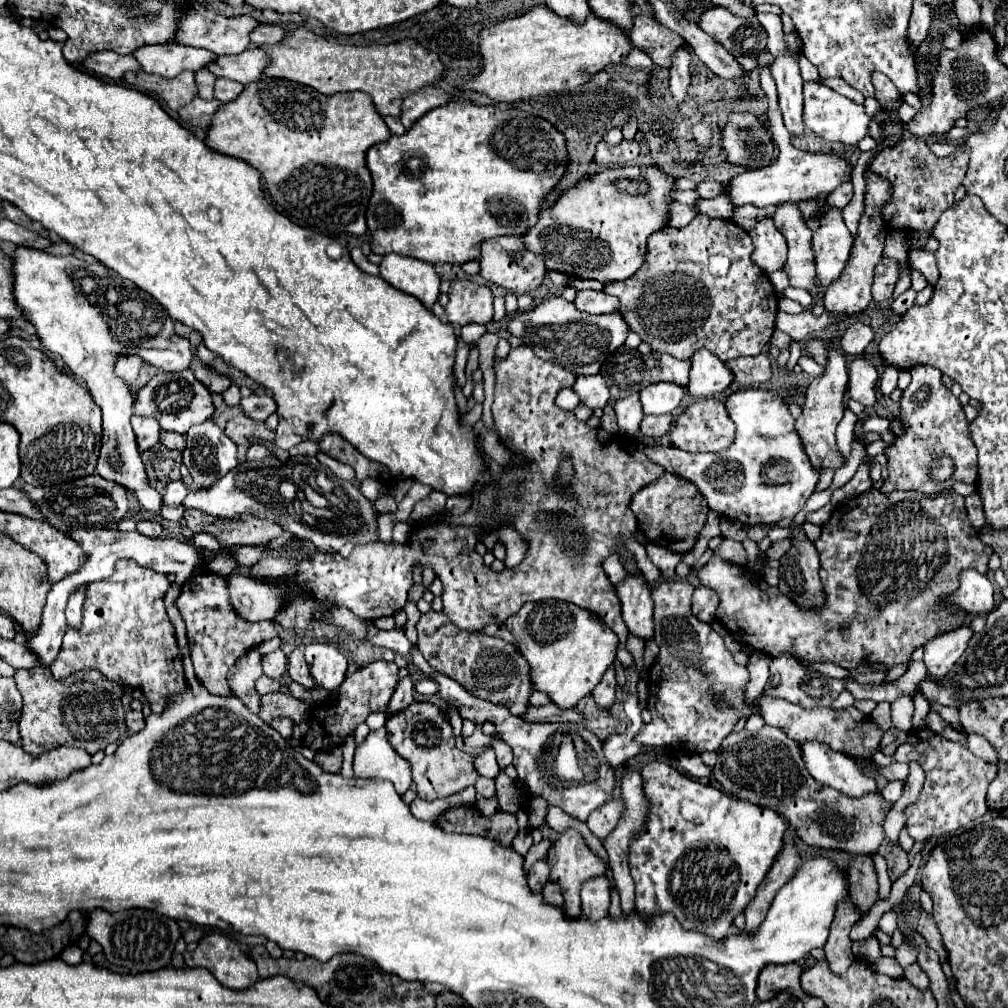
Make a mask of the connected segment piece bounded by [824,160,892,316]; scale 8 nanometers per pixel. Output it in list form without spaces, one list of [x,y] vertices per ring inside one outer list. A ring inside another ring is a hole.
[[[872,160],[866,164],[864,170],[864,180],[866,180],[866,196],[864,196],[864,214],[860,218],[858,224],[858,234],[850,252],[850,258],[846,262],[846,268],[842,270],[842,274],[828,286],[826,296],[824,296],[824,306],[826,312],[832,316],[858,316],[862,314],[870,302],[872,302],[872,294],[870,294],[870,286],[872,286],[872,276],[874,276],[874,266],[878,264],[878,260],[882,258],[882,248],[884,248],[884,238],[886,238],[886,222],[882,220],[882,206],[890,200],[892,196],[892,184],[890,180],[878,176],[872,172],[870,168]]]

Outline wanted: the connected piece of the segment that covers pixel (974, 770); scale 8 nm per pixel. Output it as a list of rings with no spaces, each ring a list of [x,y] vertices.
[[[914,728],[908,732],[908,740],[897,748],[894,756],[888,757],[880,751],[872,756],[875,764],[888,766],[892,762],[918,762],[926,774],[920,796],[914,804],[906,808],[908,816],[908,832],[916,842],[924,842],[928,838],[944,836],[952,830],[958,830],[988,812],[986,806],[986,790],[990,782],[998,776],[998,766],[976,758],[966,746],[946,740],[928,728]]]

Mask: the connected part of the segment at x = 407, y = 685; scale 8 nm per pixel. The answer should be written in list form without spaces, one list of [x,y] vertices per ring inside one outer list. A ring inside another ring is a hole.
[[[406,676],[406,678],[402,678],[398,682],[398,688],[396,688],[396,692],[394,692],[394,696],[392,696],[390,704],[388,704],[386,716],[390,718],[392,714],[406,710],[412,704],[412,700],[414,700],[414,684],[412,684],[412,678]]]

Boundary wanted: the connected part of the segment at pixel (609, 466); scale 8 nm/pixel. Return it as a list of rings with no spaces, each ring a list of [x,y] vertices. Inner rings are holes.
[[[512,348],[506,358],[494,362],[494,374],[496,390],[492,414],[496,430],[506,438],[506,446],[526,456],[530,464],[504,468],[496,482],[498,492],[490,486],[482,490],[480,512],[488,510],[510,516],[508,526],[516,528],[530,544],[526,558],[512,570],[496,574],[482,564],[482,556],[474,552],[478,528],[430,524],[416,530],[412,540],[400,548],[392,548],[392,542],[356,546],[350,560],[340,554],[316,552],[312,558],[300,562],[296,582],[310,586],[320,602],[342,604],[356,616],[376,620],[394,616],[404,608],[406,594],[412,586],[412,566],[432,566],[444,584],[444,612],[456,626],[478,632],[486,624],[502,624],[506,618],[514,616],[524,602],[546,598],[564,600],[596,614],[618,636],[616,658],[624,666],[630,666],[634,658],[626,650],[628,628],[620,618],[622,606],[600,564],[606,556],[622,548],[622,538],[634,538],[638,524],[630,510],[630,500],[634,492],[644,486],[642,472],[646,472],[646,482],[650,482],[660,476],[664,468],[648,460],[642,450],[626,450],[618,436],[602,428],[590,428],[572,412],[560,410],[554,398],[562,388],[572,386],[576,376],[540,360],[532,348]],[[564,452],[568,452],[574,462],[574,500],[566,500],[564,494],[552,486]]]

